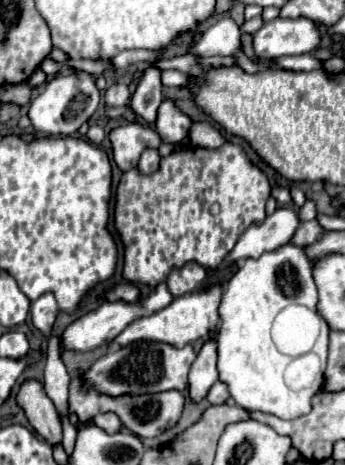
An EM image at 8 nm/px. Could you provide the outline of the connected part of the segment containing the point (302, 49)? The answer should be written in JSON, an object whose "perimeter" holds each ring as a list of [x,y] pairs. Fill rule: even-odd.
{"perimeter":[[[272,19],[254,33],[254,51],[260,59],[304,55],[320,47],[320,29],[312,19]]]}

